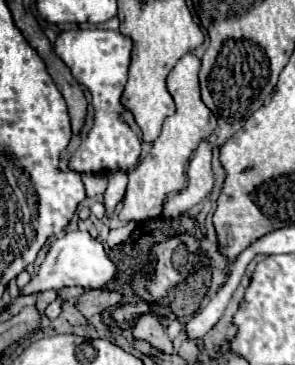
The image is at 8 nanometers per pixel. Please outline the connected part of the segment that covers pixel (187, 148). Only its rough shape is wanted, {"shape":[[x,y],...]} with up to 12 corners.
{"shape":[[188,53],[166,87],[176,113],[128,173],[122,221],[158,217],[216,129]]}

